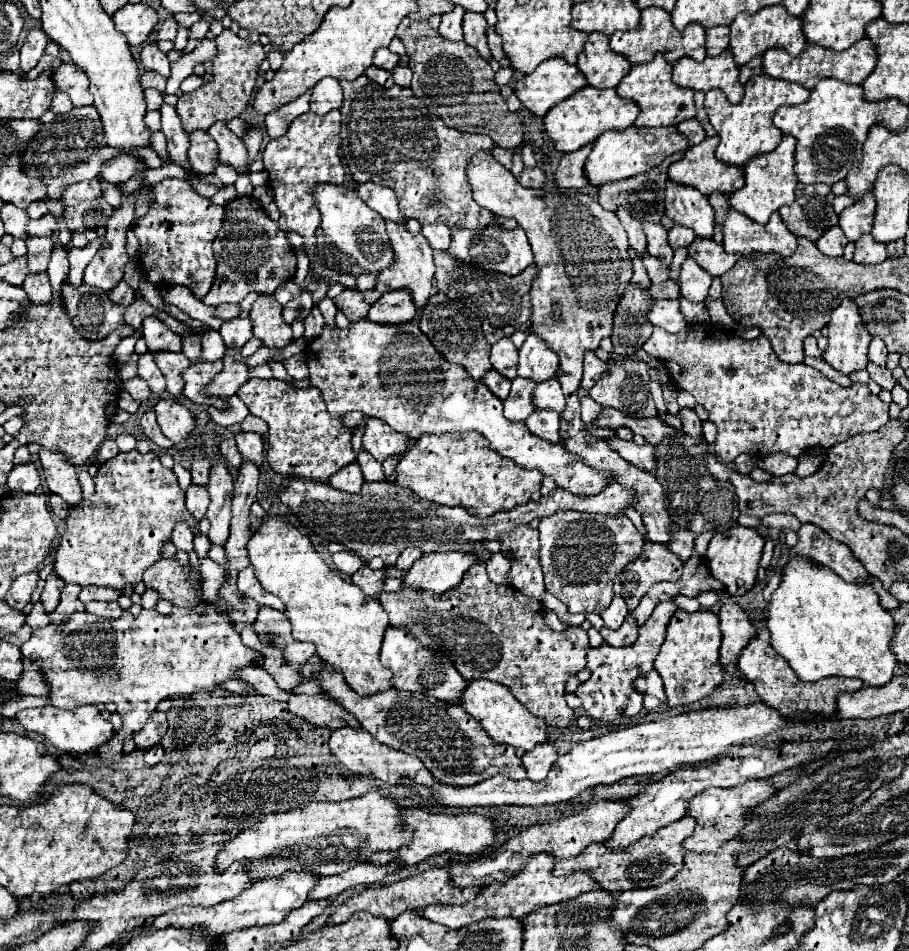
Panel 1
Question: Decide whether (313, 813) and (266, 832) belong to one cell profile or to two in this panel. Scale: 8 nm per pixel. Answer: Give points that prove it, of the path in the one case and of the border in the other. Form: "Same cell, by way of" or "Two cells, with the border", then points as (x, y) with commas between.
Same cell, by way of (286, 820)

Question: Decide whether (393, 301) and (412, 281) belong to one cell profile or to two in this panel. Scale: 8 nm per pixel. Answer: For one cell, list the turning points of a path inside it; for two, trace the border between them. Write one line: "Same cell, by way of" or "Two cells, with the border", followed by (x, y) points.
Two cells, with the border (381, 295), (393, 292), (394, 290), (407, 290), (416, 307), (415, 321)

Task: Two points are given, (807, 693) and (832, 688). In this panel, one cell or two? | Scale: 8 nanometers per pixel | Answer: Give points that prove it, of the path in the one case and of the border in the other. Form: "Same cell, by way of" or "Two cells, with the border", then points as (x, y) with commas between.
Same cell, by way of (819, 688)

